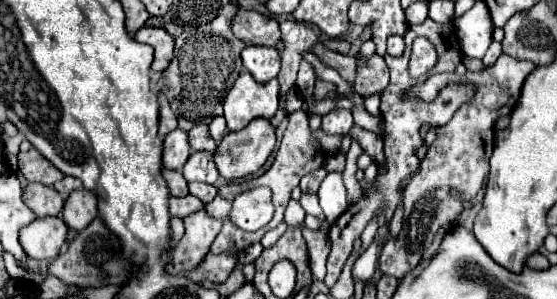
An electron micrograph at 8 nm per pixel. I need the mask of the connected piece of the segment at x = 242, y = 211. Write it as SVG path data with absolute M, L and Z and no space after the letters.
M256 187L240 193L232 204L231 220L239 228L253 232L272 219L272 193L266 187Z

